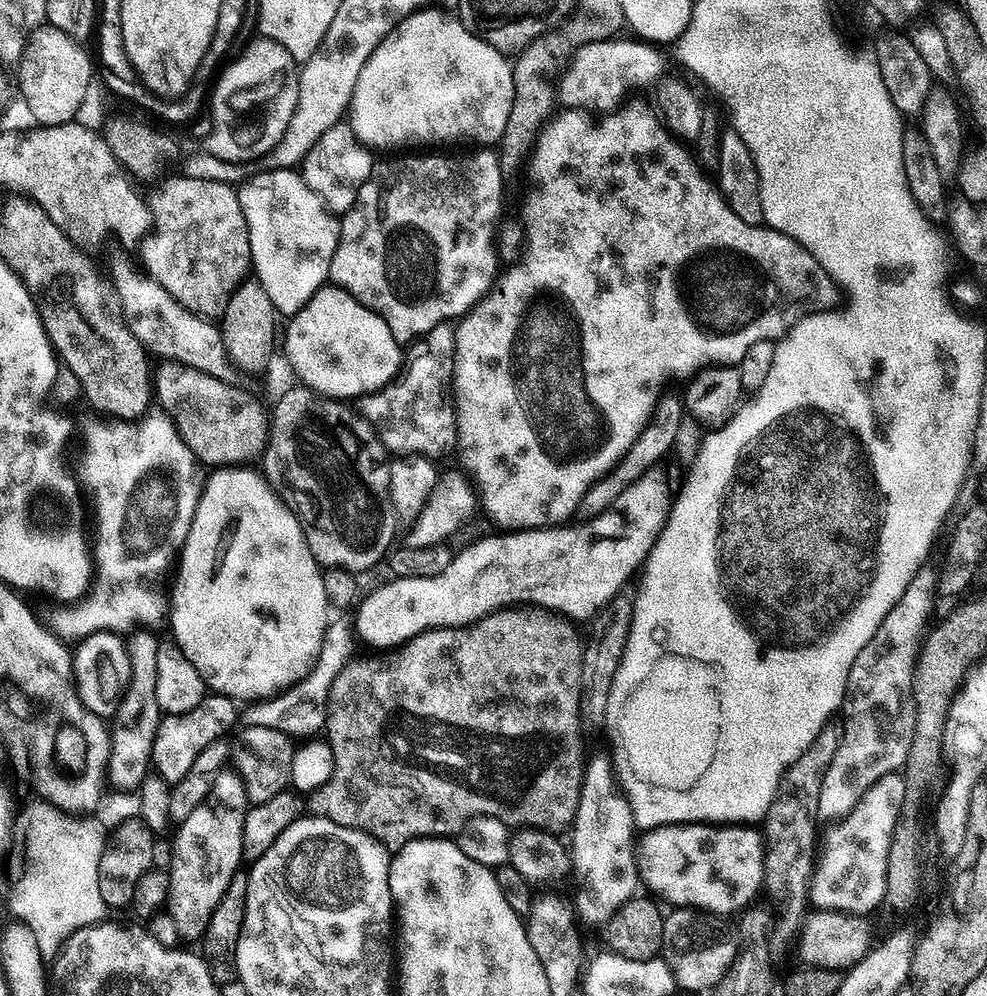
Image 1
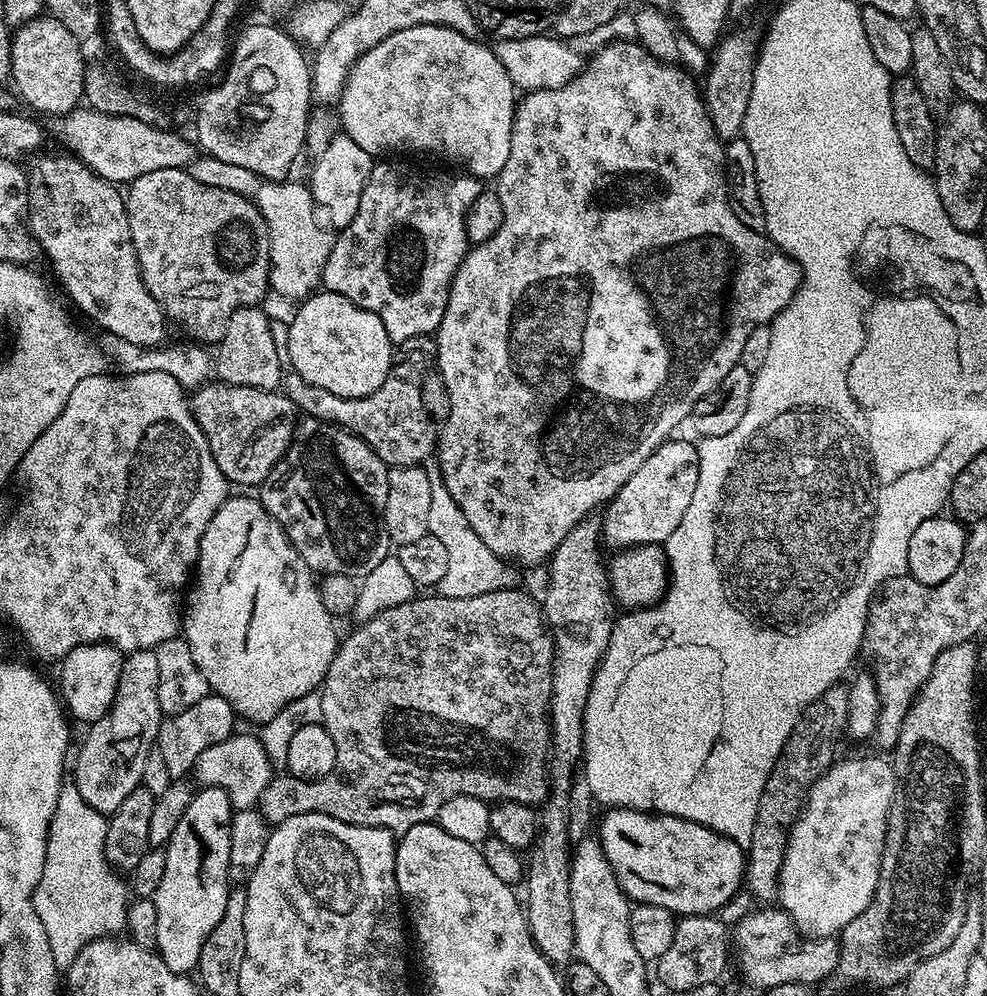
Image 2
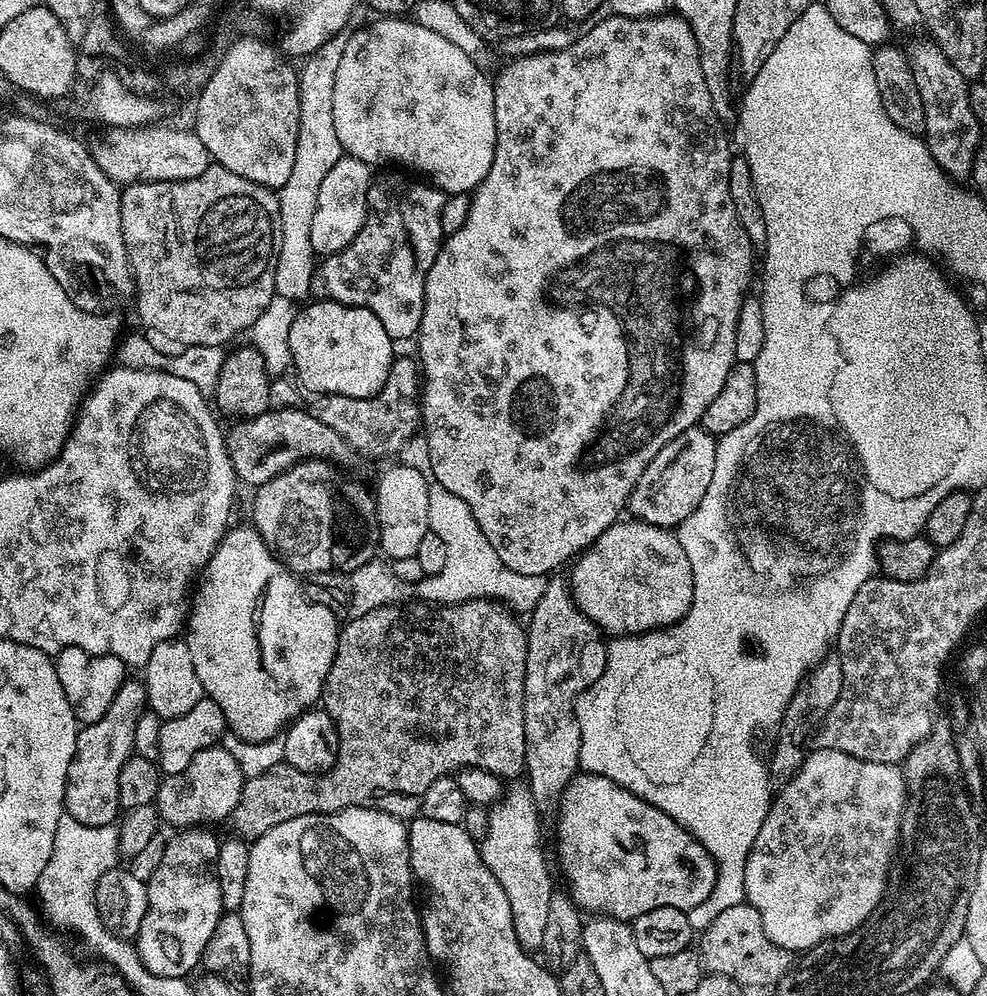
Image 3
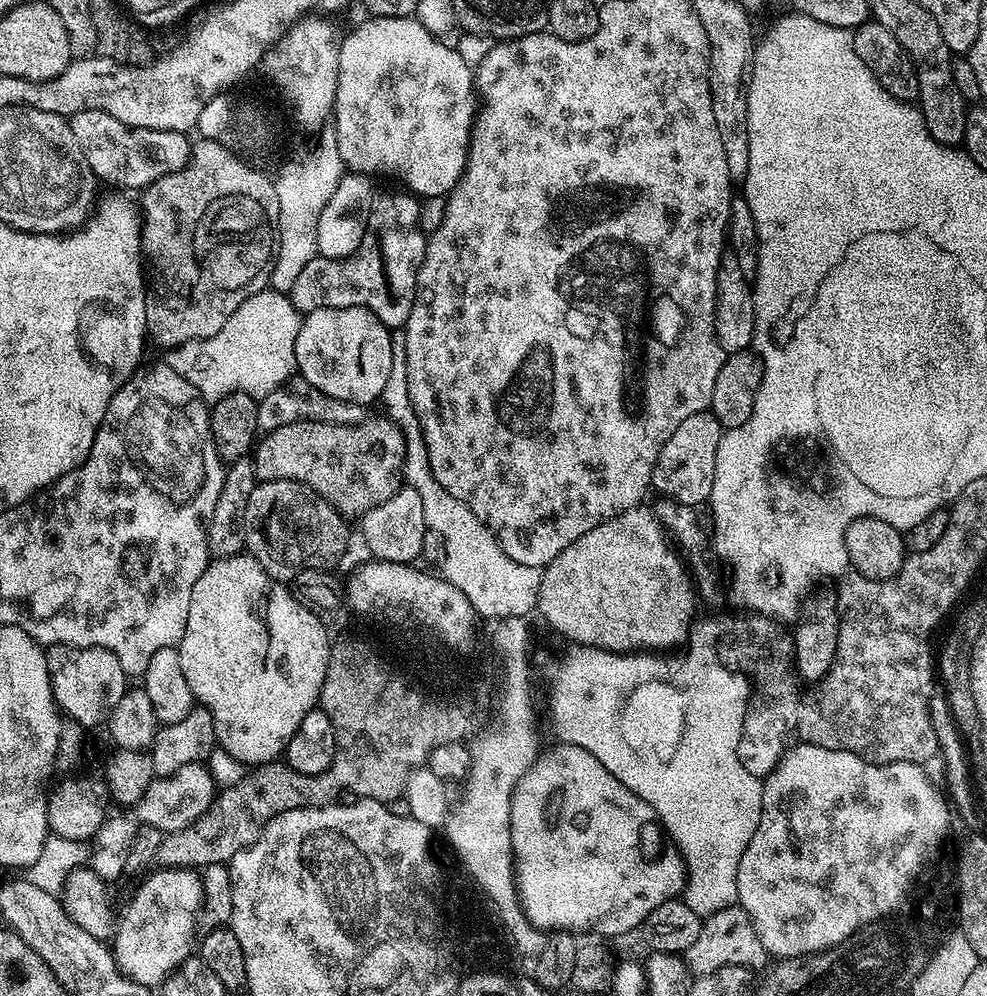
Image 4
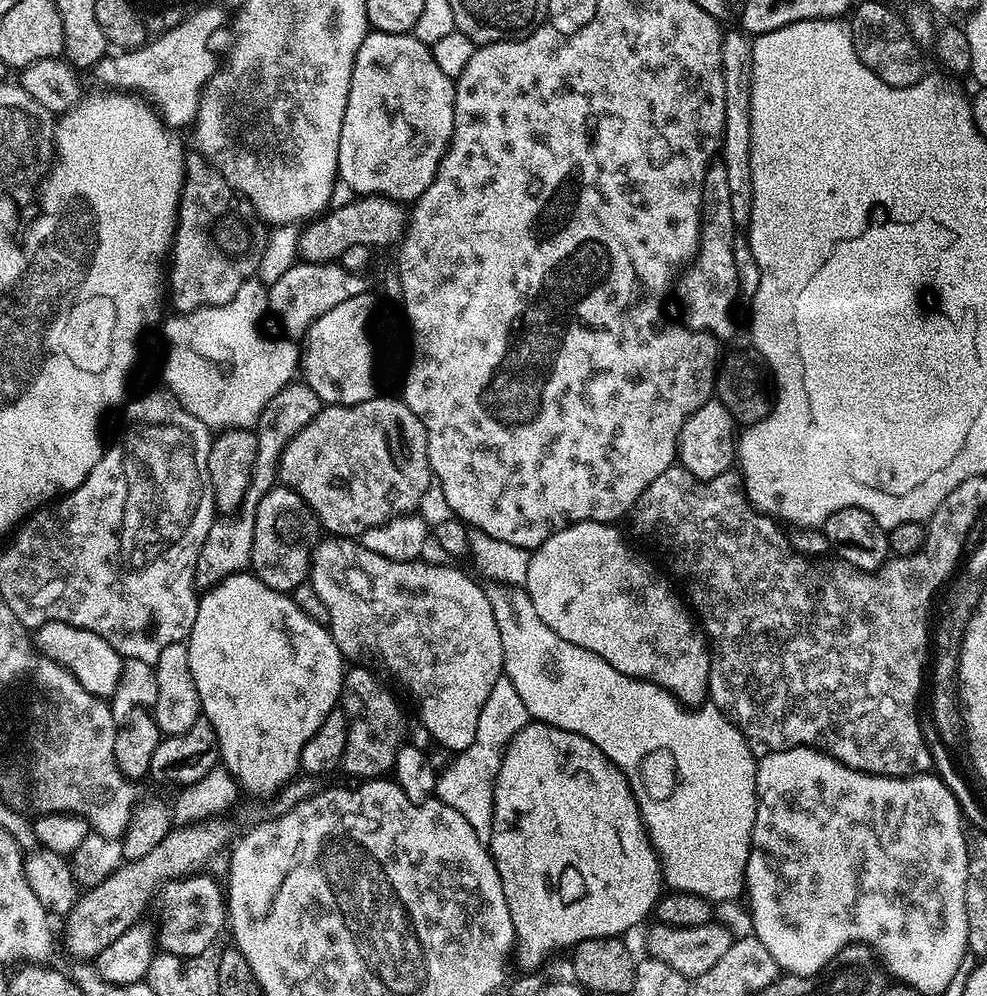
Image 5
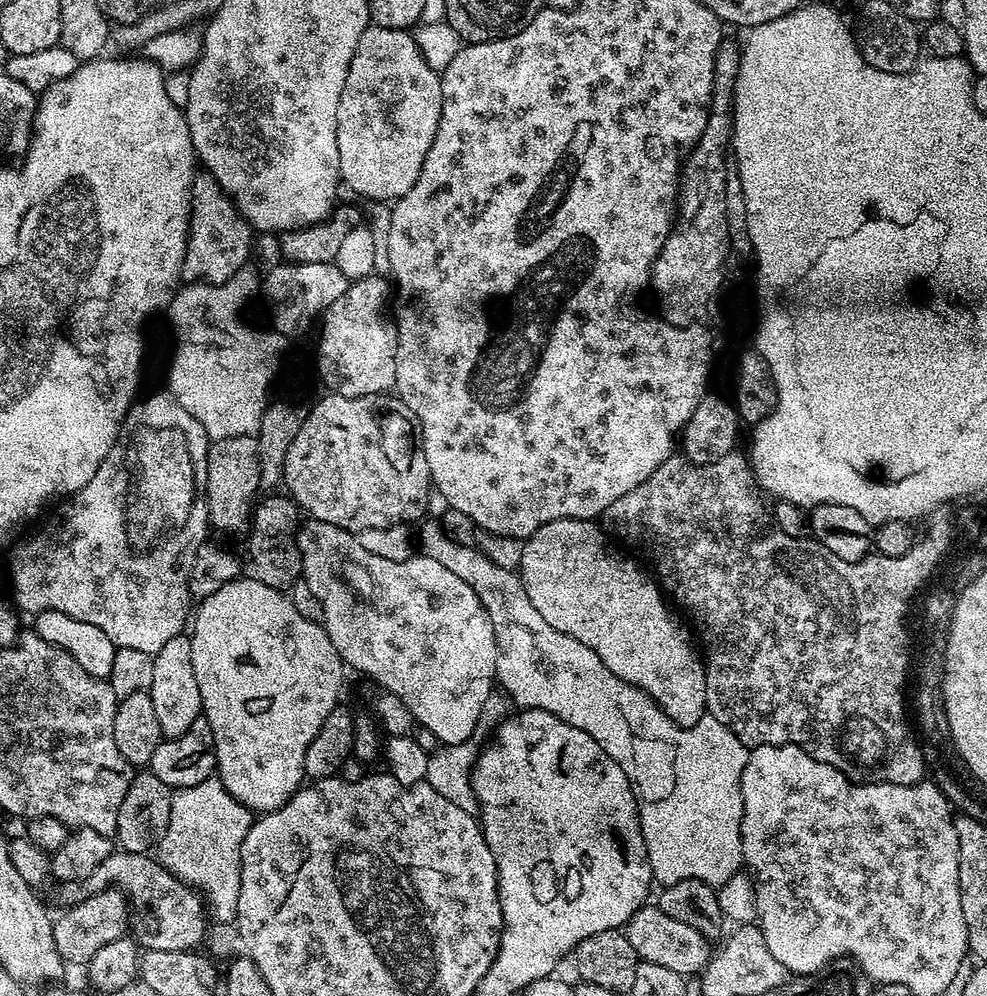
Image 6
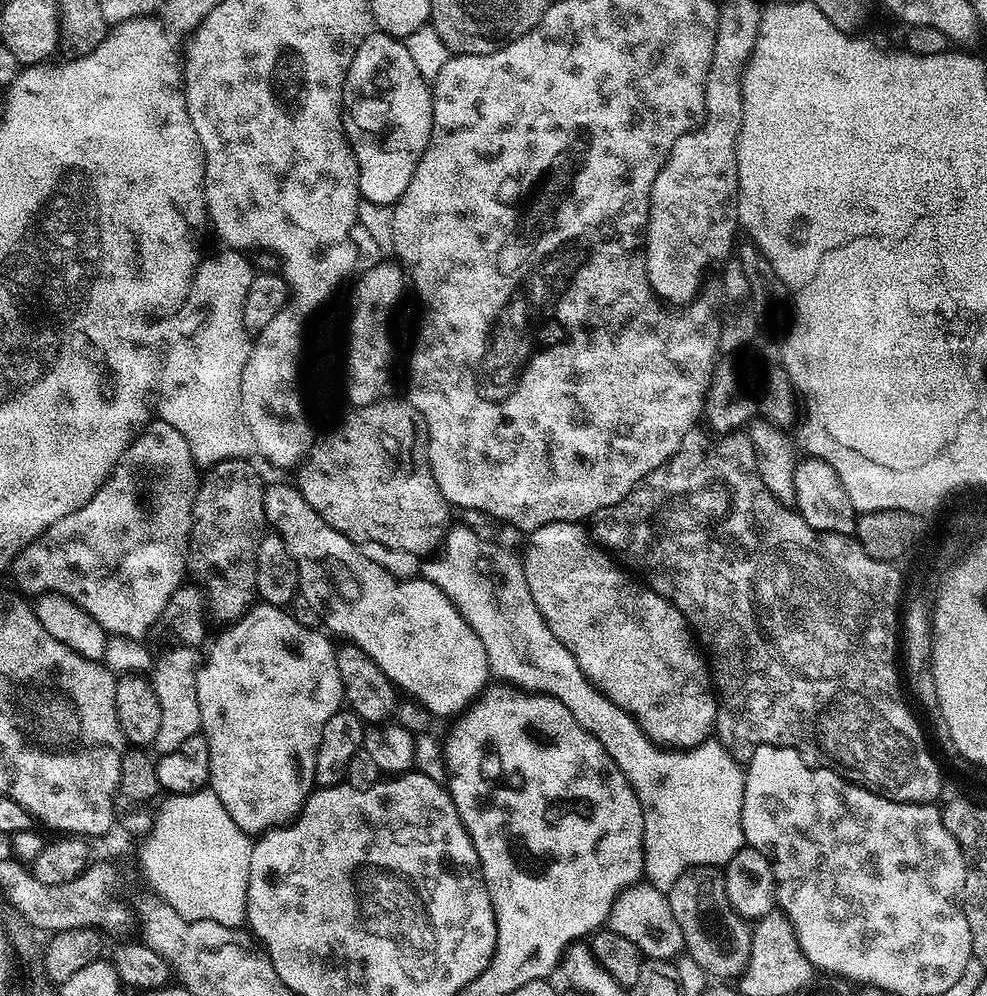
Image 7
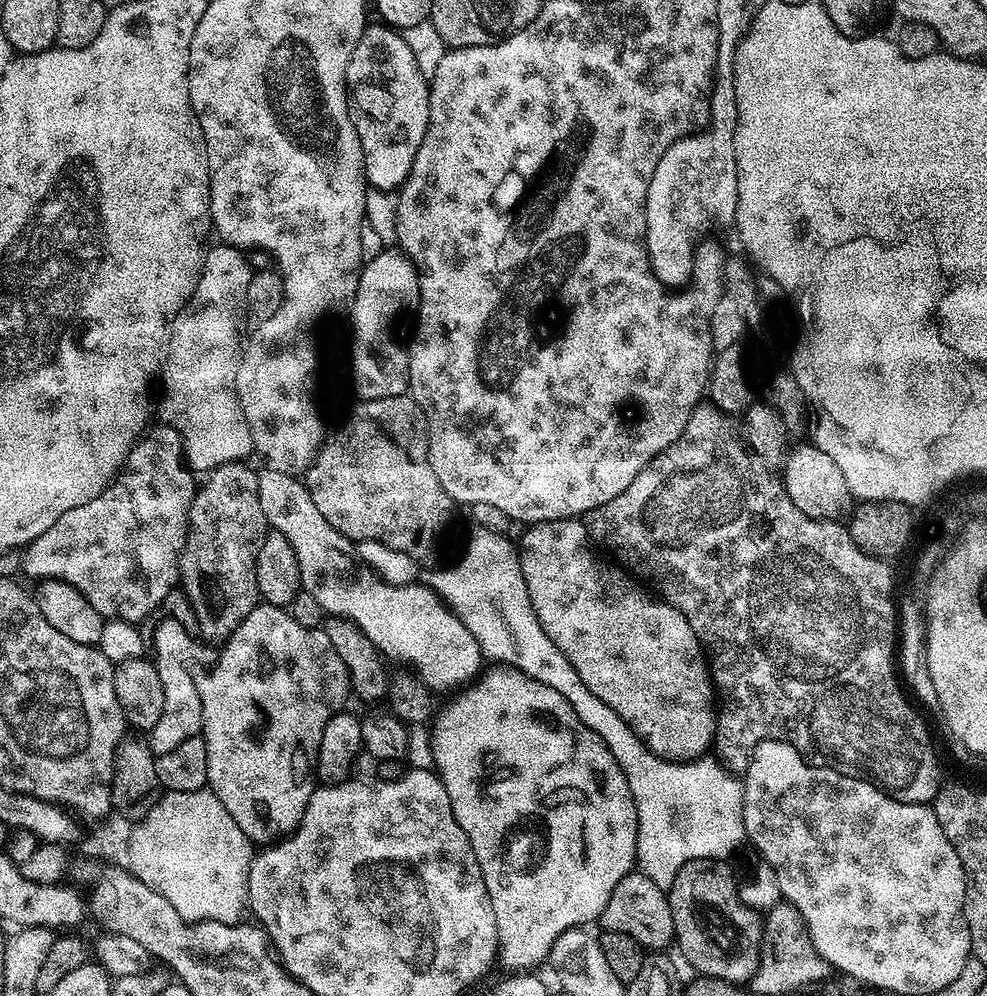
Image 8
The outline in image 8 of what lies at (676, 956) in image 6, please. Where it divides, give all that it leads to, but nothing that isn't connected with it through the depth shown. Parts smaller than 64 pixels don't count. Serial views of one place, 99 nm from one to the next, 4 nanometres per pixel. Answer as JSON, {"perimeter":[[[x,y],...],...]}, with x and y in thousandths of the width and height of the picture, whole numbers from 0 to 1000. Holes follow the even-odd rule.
{"perimeter":[[[647,873],[636,876],[634,882],[622,890],[618,906],[614,906],[606,928],[613,936],[638,938],[638,942],[642,942],[642,946],[646,946],[653,954],[676,953],[673,951],[677,947],[680,949],[685,939],[676,895],[663,890],[663,886],[659,886],[659,882],[655,882],[655,878]]]}

